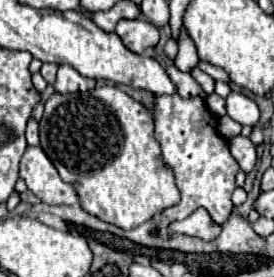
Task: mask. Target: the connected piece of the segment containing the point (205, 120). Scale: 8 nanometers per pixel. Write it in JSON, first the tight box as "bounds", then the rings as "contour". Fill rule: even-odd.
{"bounds":[153,94,239,234],"contour":[[[179,94],[157,96],[153,118],[155,138],[161,144],[161,158],[173,168],[177,188],[181,190],[181,202],[173,208],[167,208],[161,220],[157,222],[161,234],[171,234],[167,224],[173,220],[187,218],[199,206],[203,206],[217,224],[225,224],[233,208],[231,194],[235,190],[235,176],[239,172],[239,164],[229,152],[227,140],[217,134],[217,120],[209,112],[207,104],[201,98],[185,100]]]}

